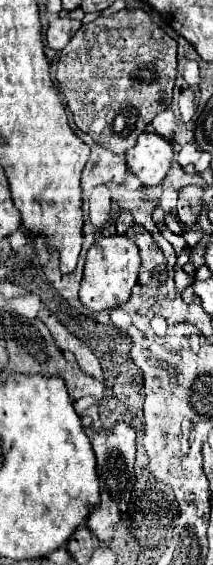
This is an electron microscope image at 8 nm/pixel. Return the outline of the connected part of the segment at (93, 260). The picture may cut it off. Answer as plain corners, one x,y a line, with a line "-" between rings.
126,235
100,237
86,253
84,277
80,283
80,301
90,311
104,311
120,307
130,299
132,287
138,283
140,255
134,243

